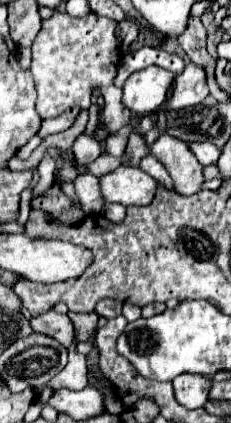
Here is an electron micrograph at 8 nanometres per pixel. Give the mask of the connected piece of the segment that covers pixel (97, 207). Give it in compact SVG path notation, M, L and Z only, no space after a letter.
M83 174L83 176L77 176L77 180L73 184L75 184L77 196L81 200L83 212L85 214L99 214L105 204L101 190L99 190L99 178Z

